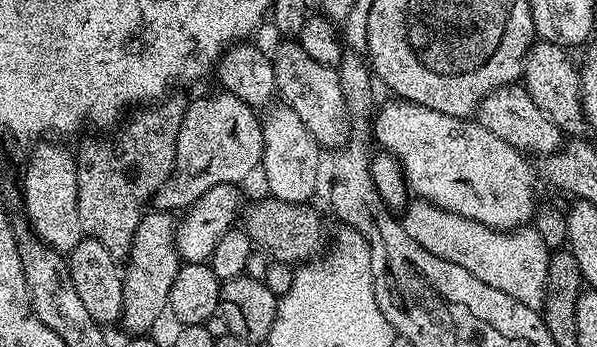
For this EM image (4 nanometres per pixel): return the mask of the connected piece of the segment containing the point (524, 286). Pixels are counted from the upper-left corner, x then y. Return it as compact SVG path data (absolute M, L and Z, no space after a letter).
M420 198L404 209L403 223L407 234L411 234L423 250L431 250L431 254L463 266L463 270L475 274L479 282L487 282L487 286L511 294L511 298L523 302L523 306L540 309L544 305L550 250L533 226L516 230L489 228Z

